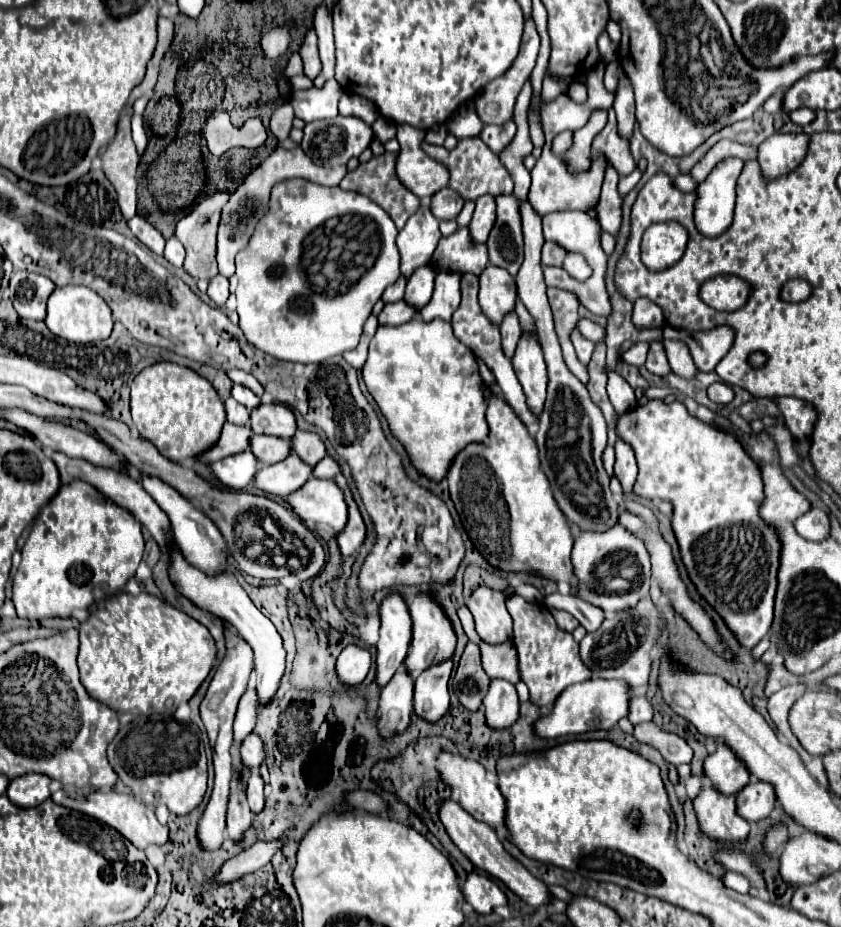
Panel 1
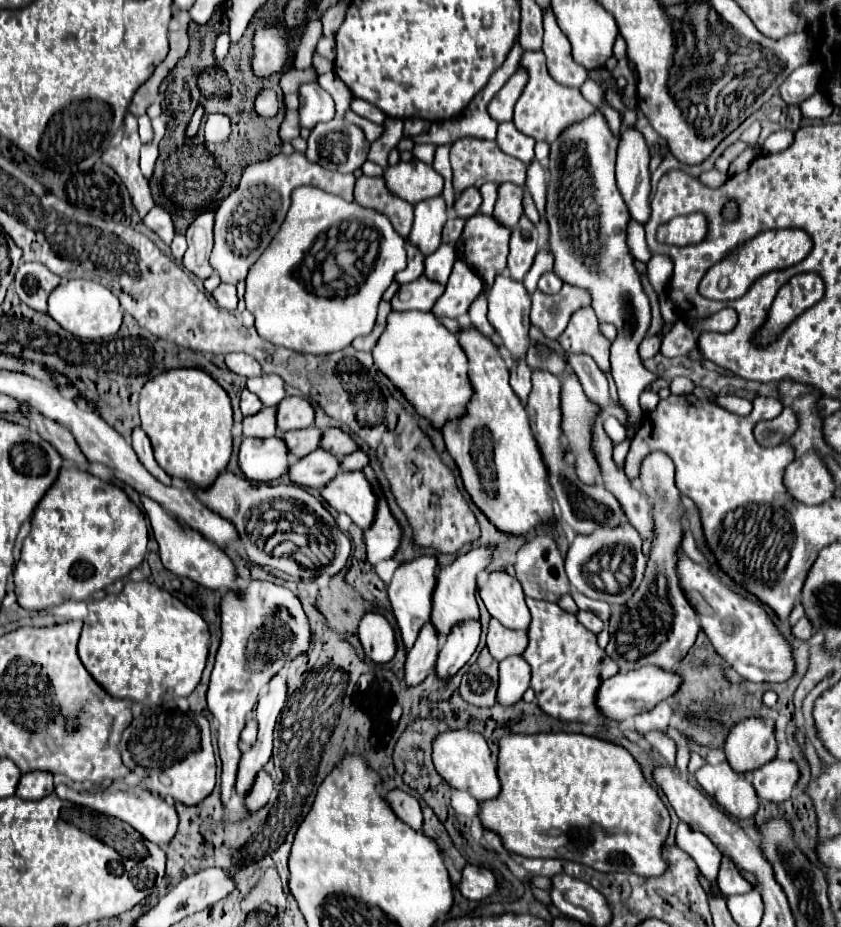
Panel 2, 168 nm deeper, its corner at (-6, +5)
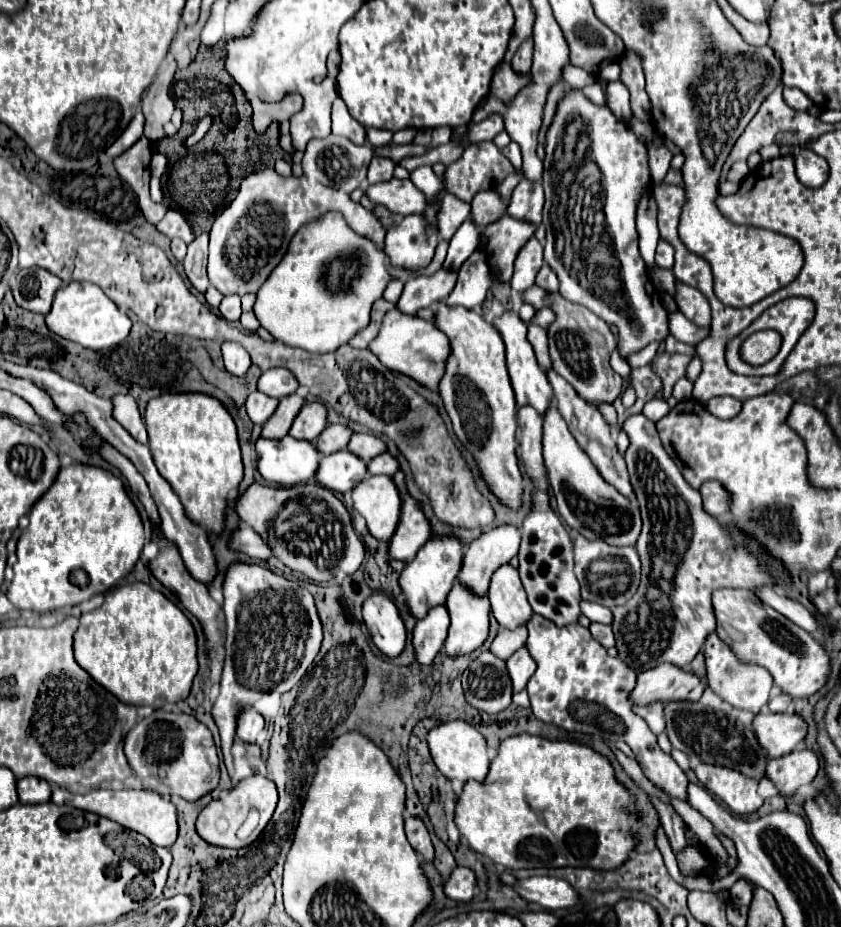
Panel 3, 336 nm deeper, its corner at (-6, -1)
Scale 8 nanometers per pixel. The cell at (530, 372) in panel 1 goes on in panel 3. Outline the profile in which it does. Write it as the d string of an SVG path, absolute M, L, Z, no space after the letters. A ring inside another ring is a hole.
M549 405L543 415L543 461L547 469L547 479L557 499L559 517L577 533L587 539L601 539L609 545L635 545L641 533L639 509L631 505L613 485L609 485L587 453L577 445L575 437L569 433L563 417L555 405Z

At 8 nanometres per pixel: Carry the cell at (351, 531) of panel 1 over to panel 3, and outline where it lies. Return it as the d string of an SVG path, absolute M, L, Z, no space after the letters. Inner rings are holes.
M405 497L401 503L399 525L393 537L387 541L387 555L397 561L411 561L415 553L429 539L429 523L421 513L415 499Z

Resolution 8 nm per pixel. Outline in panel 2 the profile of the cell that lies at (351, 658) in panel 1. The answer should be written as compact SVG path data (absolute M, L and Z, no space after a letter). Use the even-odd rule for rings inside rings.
M379 611L363 615L359 623L359 641L373 663L389 663L395 657L395 631Z

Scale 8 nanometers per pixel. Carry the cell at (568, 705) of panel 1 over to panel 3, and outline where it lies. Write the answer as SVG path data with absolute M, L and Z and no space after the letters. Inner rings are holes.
M671 663L637 675L637 685L629 693L633 705L651 705L655 701L699 701L705 683L691 671L683 671Z

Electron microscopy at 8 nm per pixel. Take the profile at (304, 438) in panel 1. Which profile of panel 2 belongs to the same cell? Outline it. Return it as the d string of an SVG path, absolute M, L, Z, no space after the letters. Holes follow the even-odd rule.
M325 429L321 445L323 445L323 449L331 451L337 457L345 457L359 449L359 445L353 441L353 437L341 429Z

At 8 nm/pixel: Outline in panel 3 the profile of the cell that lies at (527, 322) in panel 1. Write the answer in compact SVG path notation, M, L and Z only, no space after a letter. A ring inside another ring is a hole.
M603 403L596 407L612 428L619 430L618 416L612 404Z

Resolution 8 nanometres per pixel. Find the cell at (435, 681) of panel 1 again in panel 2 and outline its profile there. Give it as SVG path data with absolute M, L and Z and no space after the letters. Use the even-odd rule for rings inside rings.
M467 619L465 623L459 623L451 627L451 633L445 637L445 643L439 651L437 659L437 675L439 677L451 677L455 675L475 653L481 637L481 621L479 619Z

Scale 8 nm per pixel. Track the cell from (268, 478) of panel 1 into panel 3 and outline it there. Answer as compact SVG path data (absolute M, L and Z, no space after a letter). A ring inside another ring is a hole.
M343 449L321 459L315 481L335 495L343 495L351 491L351 487L355 487L363 477L367 477L365 465L367 463L363 459Z

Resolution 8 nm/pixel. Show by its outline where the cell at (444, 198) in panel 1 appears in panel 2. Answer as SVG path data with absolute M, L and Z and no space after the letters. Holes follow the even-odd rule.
M471 187L471 189L467 189L467 191L455 201L455 213L457 213L459 217L463 217L463 219L469 219L471 215L475 215L475 213L479 211L481 203L483 203L483 199L481 199L481 195L479 195L479 189L477 189L477 187Z

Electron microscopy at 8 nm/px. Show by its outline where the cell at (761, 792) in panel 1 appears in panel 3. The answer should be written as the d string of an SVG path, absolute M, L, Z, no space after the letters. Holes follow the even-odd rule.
M799 749L783 757L771 759L765 777L777 787L779 795L791 797L801 785L809 785L819 771L819 759L813 751Z

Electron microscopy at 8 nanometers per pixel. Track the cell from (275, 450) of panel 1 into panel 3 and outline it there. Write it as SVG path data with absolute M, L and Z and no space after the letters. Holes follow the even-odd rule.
M327 425L323 429L323 433L313 441L313 445L317 447L317 451L321 455L331 455L335 451L345 449L349 437L351 437L351 431L347 427L343 427L343 425Z

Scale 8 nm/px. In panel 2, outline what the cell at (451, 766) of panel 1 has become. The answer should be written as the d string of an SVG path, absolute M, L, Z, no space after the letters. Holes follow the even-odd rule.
M469 729L445 731L435 737L433 743L433 763L437 773L455 789L469 791L477 801L493 799L499 795L499 779L495 771L495 763L491 761L491 751L481 733Z

